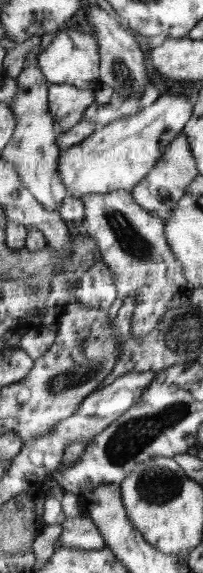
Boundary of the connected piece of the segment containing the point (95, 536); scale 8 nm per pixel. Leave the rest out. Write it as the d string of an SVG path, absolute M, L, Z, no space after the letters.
M88 516L65 519L60 524L63 531L55 539L55 549L57 548L81 548L81 550L101 550L107 547L97 524Z

